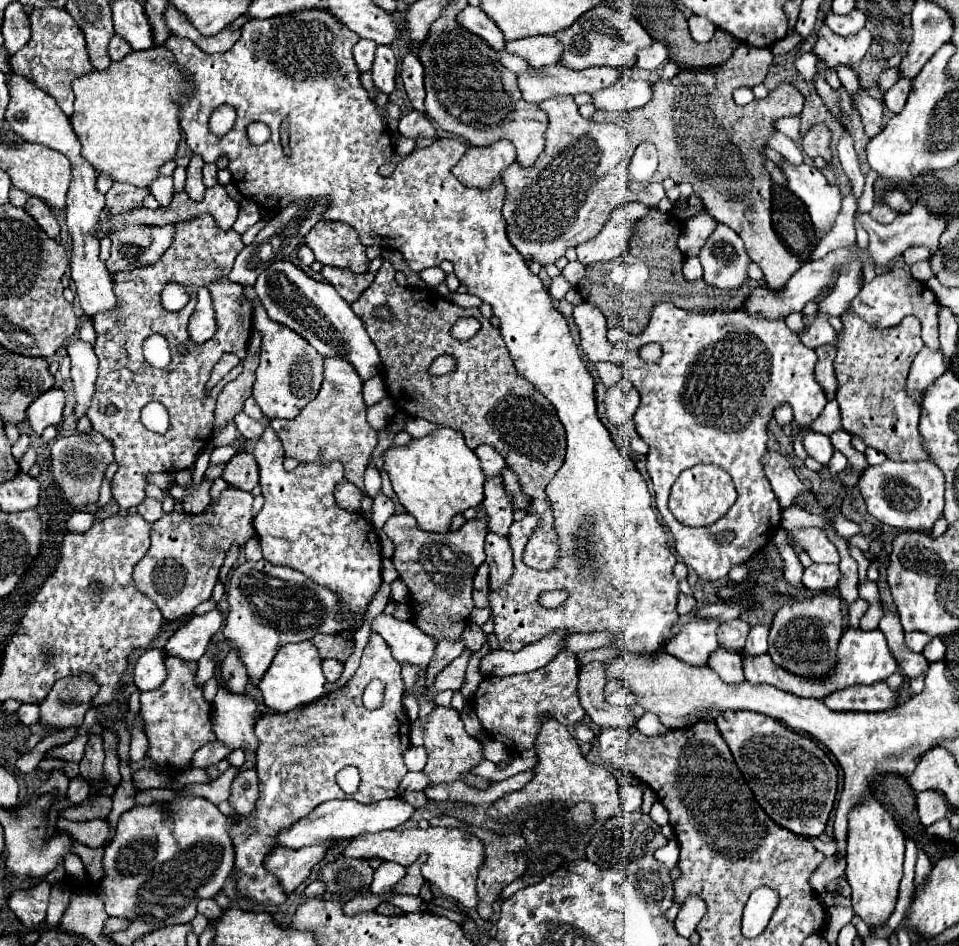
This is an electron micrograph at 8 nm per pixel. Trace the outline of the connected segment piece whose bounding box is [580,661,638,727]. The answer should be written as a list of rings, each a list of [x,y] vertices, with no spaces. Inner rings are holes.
[[[592,661],[580,667],[580,703],[586,715],[600,727],[636,725],[638,719],[632,715],[630,707],[612,707],[606,703],[604,685],[606,685],[606,671],[602,669],[600,661]]]

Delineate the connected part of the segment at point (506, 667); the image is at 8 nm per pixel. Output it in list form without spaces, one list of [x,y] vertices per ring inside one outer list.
[[[550,633],[550,637],[542,637],[542,641],[520,651],[490,651],[480,659],[480,673],[506,677],[512,673],[528,673],[540,669],[550,663],[560,651],[564,651],[568,635],[570,633]]]

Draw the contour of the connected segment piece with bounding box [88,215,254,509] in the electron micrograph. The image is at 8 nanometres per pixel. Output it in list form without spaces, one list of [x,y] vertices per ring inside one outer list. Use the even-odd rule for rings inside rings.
[[[200,215],[190,221],[174,223],[174,245],[170,245],[170,249],[166,249],[154,265],[112,275],[118,307],[112,313],[98,313],[92,319],[96,329],[94,353],[100,365],[88,419],[92,421],[94,431],[102,433],[114,445],[118,471],[114,473],[112,495],[120,509],[136,507],[146,497],[146,473],[194,469],[196,457],[208,445],[206,439],[212,437],[218,393],[226,383],[242,373],[242,363],[236,365],[218,385],[214,385],[210,395],[206,395],[206,383],[224,353],[234,353],[240,361],[246,357],[246,343],[254,327],[252,303],[246,299],[244,287],[228,281],[228,271],[242,249],[244,243],[240,233],[234,229],[224,231],[210,215]],[[168,283],[182,283],[190,293],[190,303],[178,313],[170,313],[160,305],[160,291]],[[202,285],[206,285],[212,293],[218,331],[210,341],[198,345],[188,335],[188,319],[196,307],[196,293]],[[154,333],[166,337],[172,353],[172,359],[164,369],[150,367],[150,363],[142,359],[142,343]],[[180,343],[188,347],[186,355],[176,351]],[[150,401],[162,403],[170,413],[170,427],[164,435],[148,431],[140,421],[140,411]],[[108,405],[116,407],[114,415],[106,415]]]

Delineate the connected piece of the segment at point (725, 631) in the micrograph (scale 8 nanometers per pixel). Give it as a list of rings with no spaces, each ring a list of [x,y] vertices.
[[[734,619],[734,621],[724,621],[718,629],[718,643],[726,649],[732,651],[740,651],[744,649],[746,643],[746,635],[750,631],[750,625],[742,619]]]

